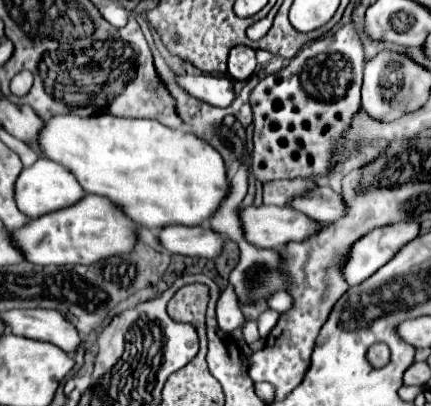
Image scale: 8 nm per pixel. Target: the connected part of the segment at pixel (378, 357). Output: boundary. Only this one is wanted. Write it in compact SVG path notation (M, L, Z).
M375 343L375 347L371 347L367 351L367 361L371 363L371 367L385 367L389 357L391 357L389 347L383 345L383 343Z

